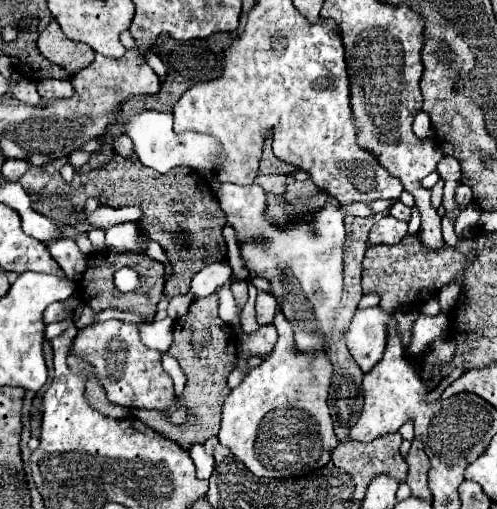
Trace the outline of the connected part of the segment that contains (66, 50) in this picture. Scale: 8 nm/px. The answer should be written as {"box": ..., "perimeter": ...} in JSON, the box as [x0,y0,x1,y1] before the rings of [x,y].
{"box":[36,20,94,74],"perimeter":[[[52,20],[46,26],[36,44],[44,58],[48,58],[52,64],[58,64],[68,74],[76,74],[80,68],[88,66],[94,60],[92,48],[88,48],[82,42],[68,40],[62,34],[62,28],[60,24],[56,24],[56,20]]]}

